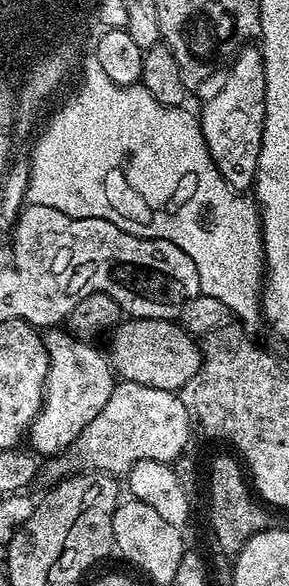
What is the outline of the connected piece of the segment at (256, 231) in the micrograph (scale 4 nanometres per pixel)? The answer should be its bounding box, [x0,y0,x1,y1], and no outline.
[27,57,266,329]

